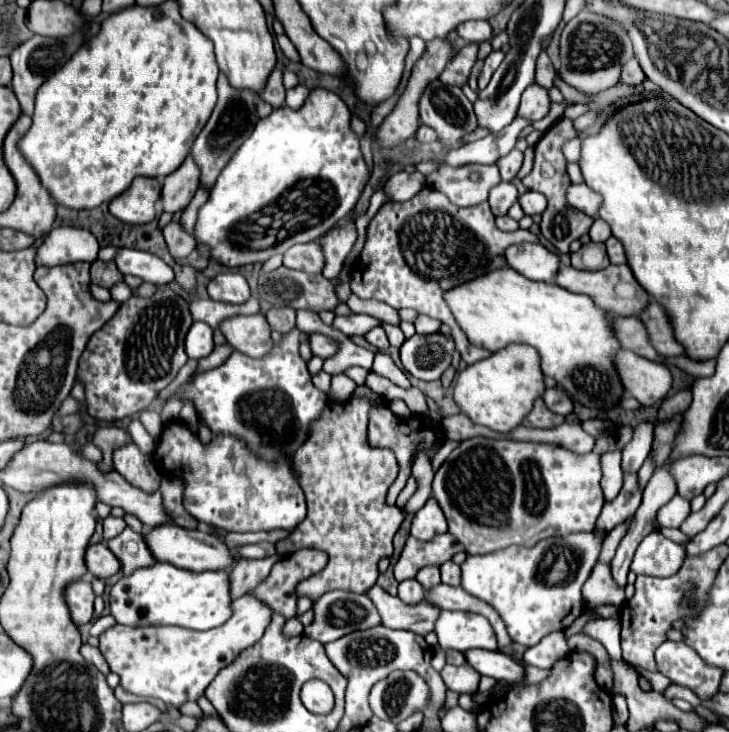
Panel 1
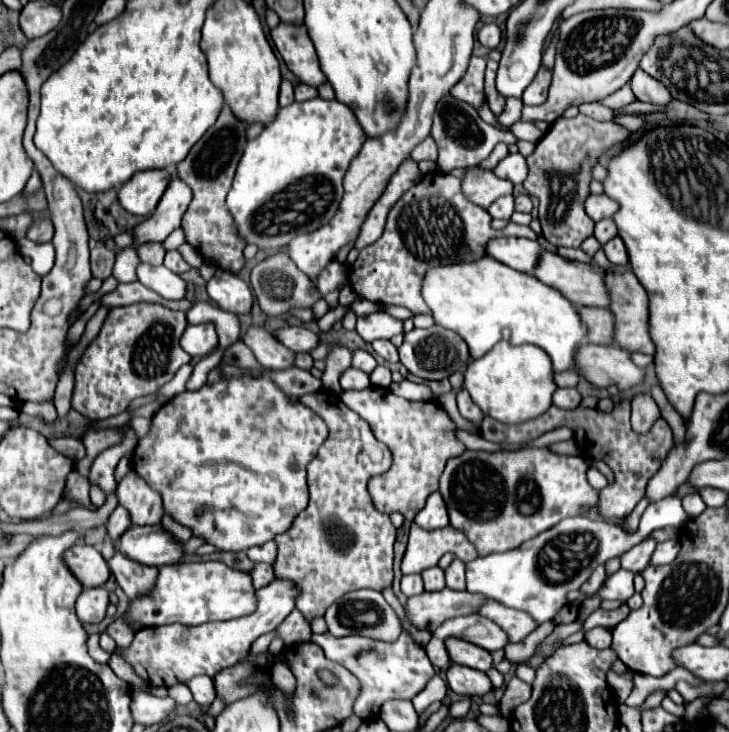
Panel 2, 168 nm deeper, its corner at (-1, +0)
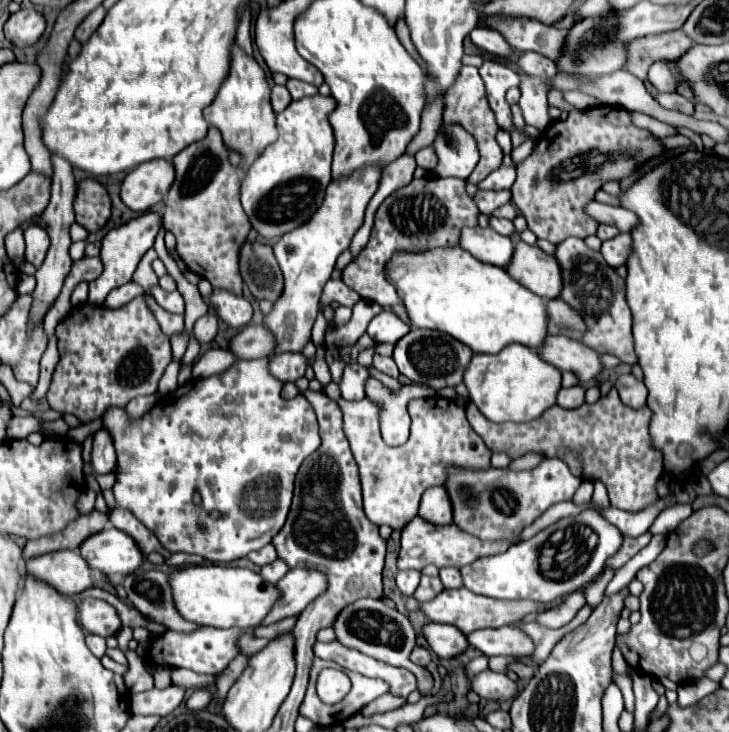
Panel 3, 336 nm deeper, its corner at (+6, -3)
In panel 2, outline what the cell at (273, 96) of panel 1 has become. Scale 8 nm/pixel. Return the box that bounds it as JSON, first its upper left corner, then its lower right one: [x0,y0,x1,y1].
[279,80,295,106]

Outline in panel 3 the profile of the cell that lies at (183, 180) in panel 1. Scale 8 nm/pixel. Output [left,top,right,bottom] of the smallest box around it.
[88,209,164,305]

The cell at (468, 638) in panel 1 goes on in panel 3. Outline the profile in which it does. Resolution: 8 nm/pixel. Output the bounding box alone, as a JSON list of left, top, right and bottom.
[466,627,534,655]

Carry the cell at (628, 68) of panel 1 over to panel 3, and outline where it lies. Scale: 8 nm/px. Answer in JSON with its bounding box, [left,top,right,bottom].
[652,91,694,115]

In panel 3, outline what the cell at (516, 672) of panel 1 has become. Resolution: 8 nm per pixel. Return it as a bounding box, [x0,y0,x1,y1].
[422,623,468,659]

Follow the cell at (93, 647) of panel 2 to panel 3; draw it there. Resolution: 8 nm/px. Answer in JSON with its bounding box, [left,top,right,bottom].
[86,633,106,657]

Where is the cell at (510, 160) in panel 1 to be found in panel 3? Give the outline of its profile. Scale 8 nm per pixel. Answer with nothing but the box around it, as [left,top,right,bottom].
[478,165,516,189]

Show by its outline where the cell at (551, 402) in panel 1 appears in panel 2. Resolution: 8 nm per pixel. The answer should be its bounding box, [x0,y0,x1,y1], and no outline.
[553,388,581,410]

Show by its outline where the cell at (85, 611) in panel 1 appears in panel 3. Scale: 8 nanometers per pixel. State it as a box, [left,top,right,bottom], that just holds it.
[78,597,120,637]

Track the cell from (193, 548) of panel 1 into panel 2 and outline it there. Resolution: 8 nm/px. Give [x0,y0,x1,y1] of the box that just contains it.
[115,526,183,568]

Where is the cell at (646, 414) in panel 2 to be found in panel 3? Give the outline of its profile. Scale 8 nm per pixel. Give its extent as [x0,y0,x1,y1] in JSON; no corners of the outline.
[616,375,646,409]

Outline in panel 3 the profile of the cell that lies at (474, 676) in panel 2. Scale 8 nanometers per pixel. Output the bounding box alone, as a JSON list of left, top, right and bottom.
[470,671,516,699]

